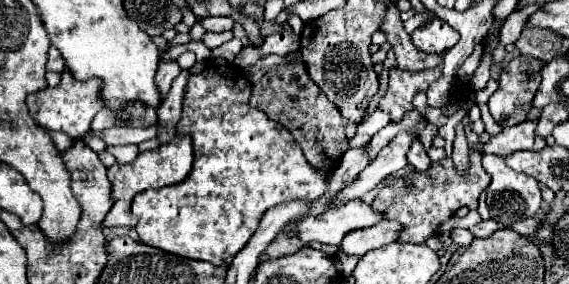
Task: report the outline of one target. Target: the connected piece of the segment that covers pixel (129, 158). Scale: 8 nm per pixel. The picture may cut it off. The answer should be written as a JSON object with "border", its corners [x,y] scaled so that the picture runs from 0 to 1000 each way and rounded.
{"border":[[[188,514],[188,535],[199,542],[206,556],[206,570],[213,570],[213,577],[234,570],[244,542],[244,528],[237,528],[237,514]]]}

